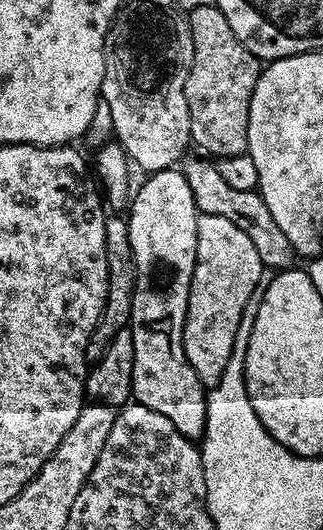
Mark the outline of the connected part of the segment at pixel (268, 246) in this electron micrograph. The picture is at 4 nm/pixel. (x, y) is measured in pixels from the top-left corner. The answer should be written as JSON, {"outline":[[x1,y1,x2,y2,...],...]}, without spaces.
{"outline":[[187,156,180,165,184,179,188,179,188,187,192,187,192,199,196,203,199,214,220,215,220,219,228,219,228,223,239,227,240,231,243,231,244,235,255,244,265,268,273,271,291,268,296,259,294,248,277,226,276,219,273,218,272,211,268,210,263,197,257,193,257,190,241,191,231,187,229,183,224,183,217,164,209,165,205,161,207,158,202,157]]}

